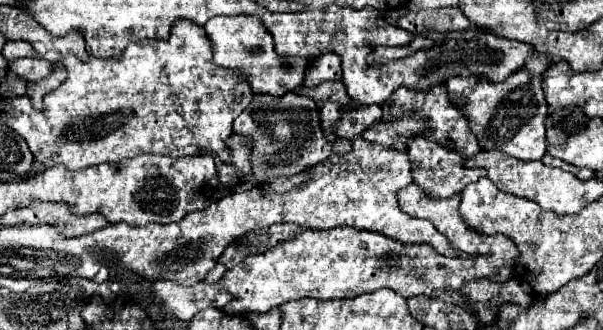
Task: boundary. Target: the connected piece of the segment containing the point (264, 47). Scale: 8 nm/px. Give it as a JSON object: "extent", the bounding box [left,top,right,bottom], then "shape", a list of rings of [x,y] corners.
{"extent":[204,17,308,95],"shape":[[[214,17],[204,25],[206,37],[212,43],[212,59],[218,67],[226,69],[238,69],[238,67],[254,67],[254,73],[248,73],[244,79],[252,87],[254,93],[270,93],[270,95],[282,95],[286,91],[296,89],[304,81],[304,73],[308,67],[308,61],[296,59],[296,57],[278,57],[274,53],[274,41],[272,35],[266,31],[266,27],[256,17]]]}

